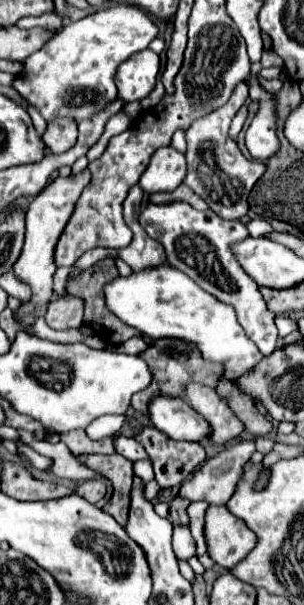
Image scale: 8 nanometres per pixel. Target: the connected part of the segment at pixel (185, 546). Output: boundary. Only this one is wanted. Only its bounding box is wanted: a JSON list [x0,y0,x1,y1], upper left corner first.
[173,525,195,559]

